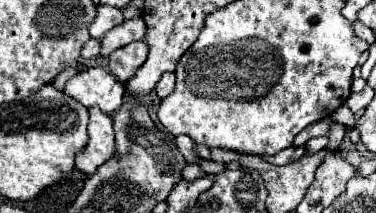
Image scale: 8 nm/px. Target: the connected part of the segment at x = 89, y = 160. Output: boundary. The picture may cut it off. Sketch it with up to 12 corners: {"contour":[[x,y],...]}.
{"contour":[[89,112],[89,144],[77,154],[87,176],[117,156],[111,116]]}

